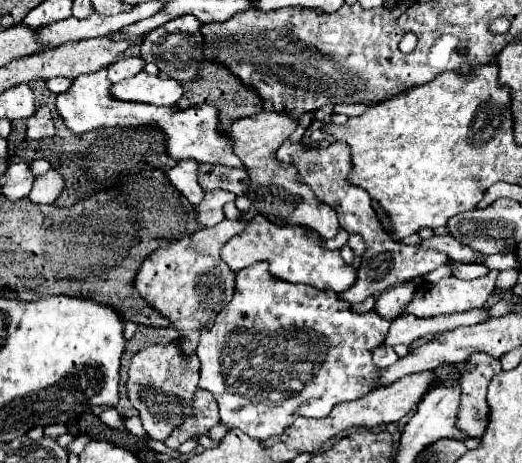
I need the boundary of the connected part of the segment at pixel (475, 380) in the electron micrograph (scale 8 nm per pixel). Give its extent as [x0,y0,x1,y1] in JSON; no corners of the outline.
[458,353,502,439]

